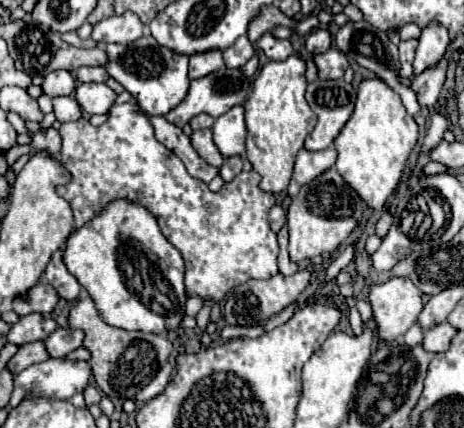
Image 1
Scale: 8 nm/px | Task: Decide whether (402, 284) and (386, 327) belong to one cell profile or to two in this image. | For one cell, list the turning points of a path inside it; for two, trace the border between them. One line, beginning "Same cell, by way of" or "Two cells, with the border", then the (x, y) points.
Same cell, by way of (392, 303)

